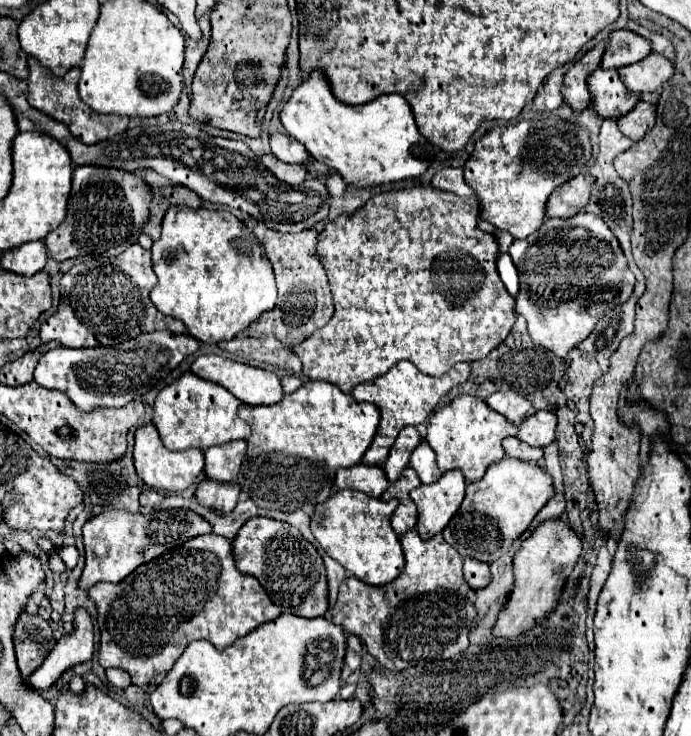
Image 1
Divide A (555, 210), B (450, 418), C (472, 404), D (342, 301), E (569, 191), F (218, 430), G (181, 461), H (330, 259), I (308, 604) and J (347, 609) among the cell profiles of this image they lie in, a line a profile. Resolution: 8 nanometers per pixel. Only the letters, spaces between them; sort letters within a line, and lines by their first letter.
A E
B C
D H
F
G
I
J

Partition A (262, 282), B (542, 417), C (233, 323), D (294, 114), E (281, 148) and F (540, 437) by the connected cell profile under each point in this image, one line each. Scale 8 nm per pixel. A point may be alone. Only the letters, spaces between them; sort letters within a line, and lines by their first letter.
A C
B F
D
E

